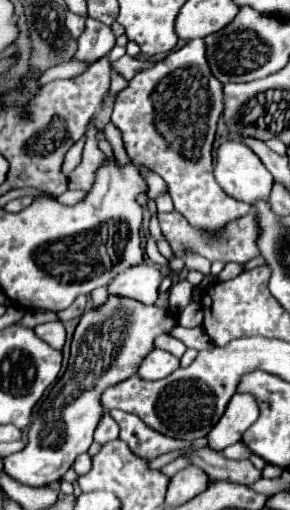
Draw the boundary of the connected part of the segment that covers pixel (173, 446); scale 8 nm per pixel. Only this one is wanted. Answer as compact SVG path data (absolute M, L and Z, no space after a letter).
M110 410L110 414L120 426L120 438L130 446L130 450L136 456L152 460L160 454L166 454L166 452L172 452L172 450L178 450L178 448L188 450L188 446L182 440L174 440L174 438L164 436L164 434L158 434L156 430L148 428L134 414L120 412L120 410Z

